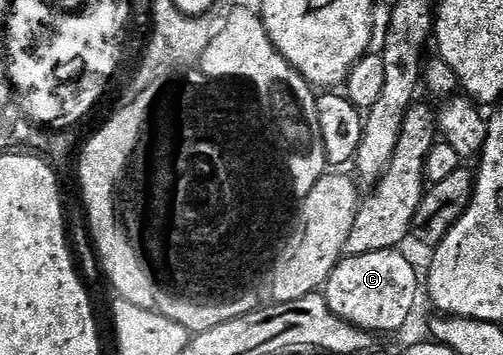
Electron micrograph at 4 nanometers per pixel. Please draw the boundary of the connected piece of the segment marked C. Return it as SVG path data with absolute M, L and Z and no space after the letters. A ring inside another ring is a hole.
M385 248L375 252L365 252L359 256L346 256L339 260L337 266L324 285L324 295L328 306L340 318L344 318L357 328L365 328L367 332L381 334L381 332L394 332L402 328L410 320L414 312L414 303L418 300L420 292L420 272L414 269L414 264L402 253L402 250Z

